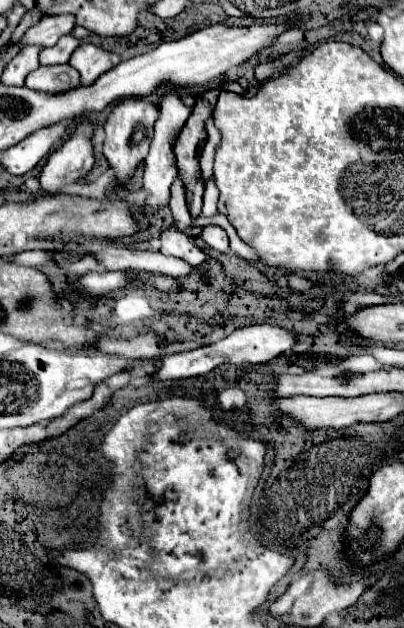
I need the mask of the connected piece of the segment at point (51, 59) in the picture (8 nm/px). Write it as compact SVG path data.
M62 35L54 47L46 47L40 51L40 65L60 65L68 63L72 51L80 45L72 35Z

